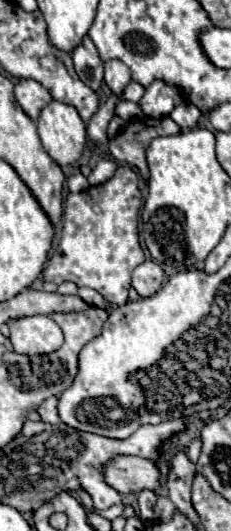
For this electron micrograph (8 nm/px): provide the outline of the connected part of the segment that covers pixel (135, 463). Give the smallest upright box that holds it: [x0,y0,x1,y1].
[103,455,159,493]

